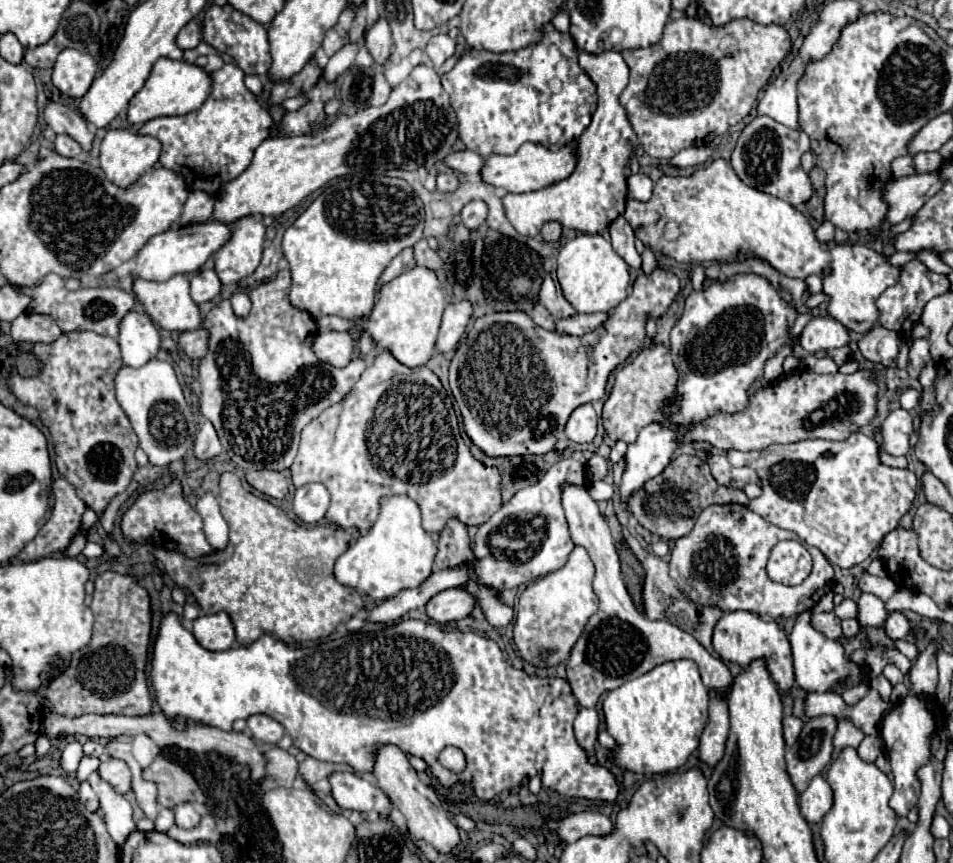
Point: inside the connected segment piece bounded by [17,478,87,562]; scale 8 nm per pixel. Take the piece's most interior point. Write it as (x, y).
(65, 524)

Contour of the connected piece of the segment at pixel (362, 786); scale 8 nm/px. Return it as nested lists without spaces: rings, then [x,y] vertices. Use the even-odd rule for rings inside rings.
[[[351,772],[329,774],[329,784],[331,784],[331,796],[341,808],[359,812],[377,810],[381,814],[389,812],[389,798],[381,792],[381,788],[371,786],[367,780]]]

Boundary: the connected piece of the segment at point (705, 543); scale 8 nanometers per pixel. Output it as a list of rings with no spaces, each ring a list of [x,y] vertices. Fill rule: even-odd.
[[[707,506],[699,514],[693,530],[675,542],[669,560],[671,578],[679,584],[683,596],[699,606],[711,606],[723,612],[747,610],[773,620],[797,616],[805,610],[811,610],[819,598],[833,588],[835,580],[833,566],[815,546],[807,546],[813,556],[813,574],[809,574],[809,578],[799,586],[785,586],[769,580],[765,568],[769,552],[779,540],[789,538],[797,538],[797,534],[769,524],[747,506]]]

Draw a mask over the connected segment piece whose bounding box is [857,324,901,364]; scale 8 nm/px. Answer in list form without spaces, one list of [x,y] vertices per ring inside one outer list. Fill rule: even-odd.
[[[875,324],[875,326],[873,326],[867,334],[863,334],[861,340],[857,342],[857,346],[859,346],[859,350],[861,350],[861,356],[863,356],[865,360],[869,360],[869,362],[875,362],[875,364],[883,362],[883,356],[879,354],[879,342],[881,342],[885,336],[889,336],[889,334],[897,340],[897,344],[901,342],[895,332],[889,332],[889,330],[885,330],[885,328],[881,328],[879,324]]]

